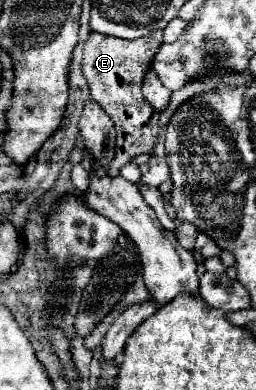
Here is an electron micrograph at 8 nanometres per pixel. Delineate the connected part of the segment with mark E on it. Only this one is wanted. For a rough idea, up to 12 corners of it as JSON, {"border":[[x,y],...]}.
{"border":[[162,31],[90,33],[82,73],[114,121],[110,177],[158,143],[142,79]]}

